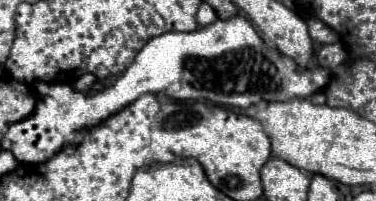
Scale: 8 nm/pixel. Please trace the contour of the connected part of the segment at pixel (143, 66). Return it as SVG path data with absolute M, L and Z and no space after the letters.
M233 16L229 20L217 20L205 28L199 28L195 32L167 32L157 38L151 38L143 46L143 50L135 56L131 66L107 88L103 90L89 90L79 92L73 86L67 84L39 84L39 94L47 94L53 100L57 100L59 110L57 114L49 114L49 132L55 142L66 145L74 132L81 131L91 126L97 126L99 122L107 120L111 114L119 112L123 106L135 102L141 94L159 94L165 92L167 96L175 100L211 100L221 106L235 106L235 108L249 108L257 102L283 102L291 98L307 98L319 90L325 88L329 82L329 70L327 68L301 68L293 58L285 58L279 50L273 50L263 44L251 22L243 16Z

